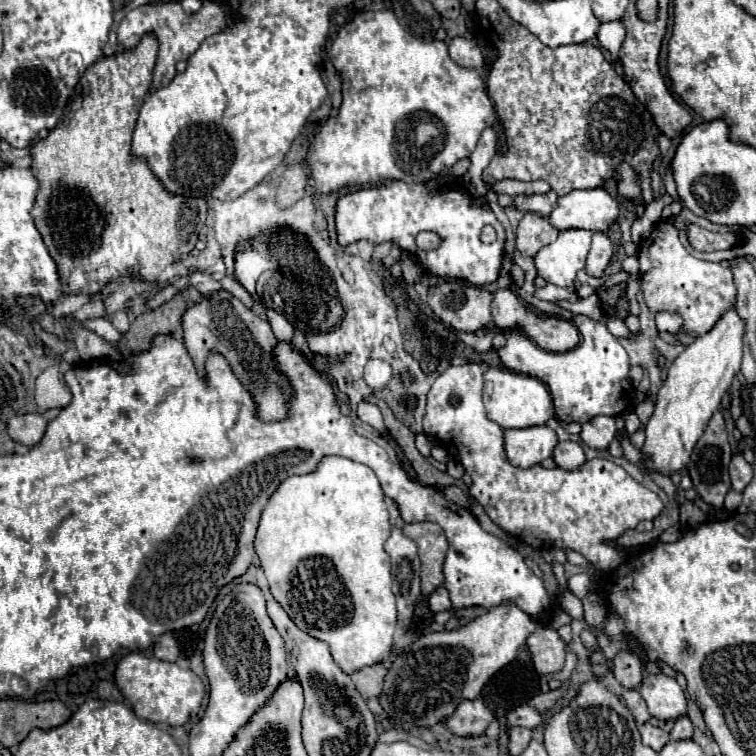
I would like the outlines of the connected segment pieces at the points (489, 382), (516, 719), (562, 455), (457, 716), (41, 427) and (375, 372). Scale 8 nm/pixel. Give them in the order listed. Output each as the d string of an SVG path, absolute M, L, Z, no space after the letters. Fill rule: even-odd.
M490 367L484 373L484 407L490 421L498 423L504 429L524 429L524 427L536 427L544 425L554 415L552 397L546 389L546 385L528 375L518 375L500 367Z
M520 705L512 713L508 713L506 727L508 729L512 729L512 727L528 727L528 729L534 729L536 725L540 725L540 721L542 721L542 715L540 713L536 713L528 705Z
M576 441L558 443L552 457L554 457L556 465L562 467L562 469L578 469L586 461L584 451L582 451L580 443L576 443Z
M462 701L456 713L444 725L454 735L478 735L484 733L490 721L492 713L482 701Z
M32 413L32 415L10 415L6 423L8 423L8 433L14 441L32 447L42 441L50 419L44 415Z
M372 361L366 365L364 371L364 381L372 387L372 389L382 389L392 377L392 367L388 363L382 361Z

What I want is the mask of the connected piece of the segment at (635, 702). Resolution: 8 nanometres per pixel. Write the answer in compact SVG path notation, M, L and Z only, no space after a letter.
M624 689L622 691L622 699L628 705L628 709L632 711L632 715L636 717L636 723L646 723L650 721L650 713L646 707L646 701L642 699L642 695L638 693L638 689Z

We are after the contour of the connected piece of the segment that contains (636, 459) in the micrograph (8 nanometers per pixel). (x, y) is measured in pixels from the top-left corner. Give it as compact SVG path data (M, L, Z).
M622 439L622 449L624 449L624 457L626 457L628 461L632 461L632 463L640 465L642 455L640 455L640 451L638 451L636 447L632 447L632 443L630 443L628 439Z

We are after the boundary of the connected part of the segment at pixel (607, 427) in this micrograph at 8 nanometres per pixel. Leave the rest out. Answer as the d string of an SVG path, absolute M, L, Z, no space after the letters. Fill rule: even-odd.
M594 417L588 423L582 425L580 431L580 439L586 443L586 447L596 449L596 451L606 451L610 441L614 439L616 427L614 427L614 419L612 417Z

